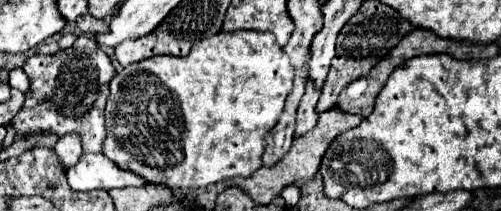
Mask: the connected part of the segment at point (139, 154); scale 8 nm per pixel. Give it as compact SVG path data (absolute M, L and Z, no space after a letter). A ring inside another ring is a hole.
M232 31L232 33L216 33L214 37L208 37L192 47L192 51L186 57L172 57L172 55L158 55L144 59L140 63L124 67L116 77L110 81L110 97L106 103L106 141L104 141L104 155L112 159L120 169L132 171L140 177L144 177L148 183L166 185L172 189L200 189L208 187L212 183L218 183L222 179L230 177L248 177L256 169L262 167L262 153L264 153L264 137L266 133L276 125L280 119L280 113L284 113L284 101L288 93L292 91L292 65L288 61L288 55L282 51L280 45L276 45L276 39L272 33L264 31Z

